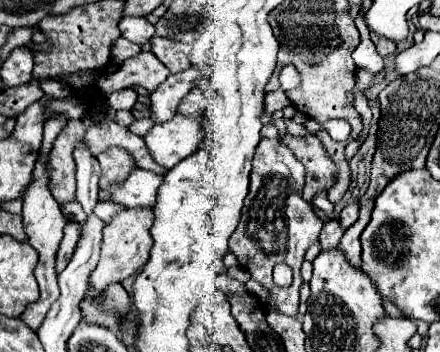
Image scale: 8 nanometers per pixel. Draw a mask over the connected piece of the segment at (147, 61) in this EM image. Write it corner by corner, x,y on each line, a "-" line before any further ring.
139,52
137,56
125,60
117,72
99,76
97,88
105,96
109,96
115,90
123,90
131,86
141,86
153,92
159,88
159,84
167,80
169,74
171,72
151,52

